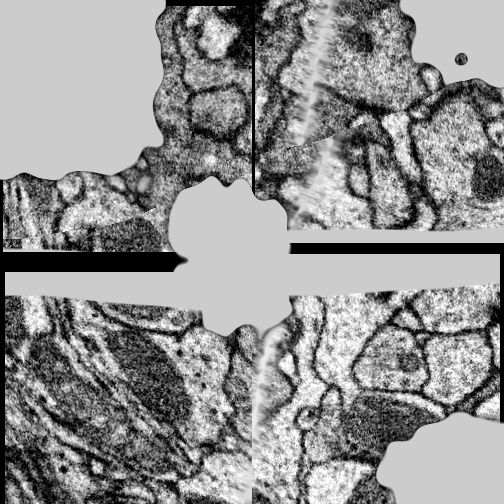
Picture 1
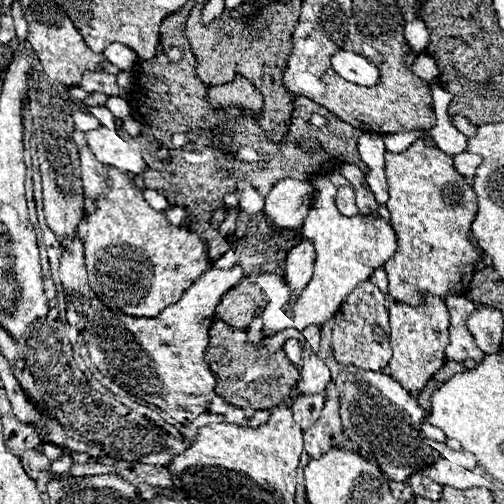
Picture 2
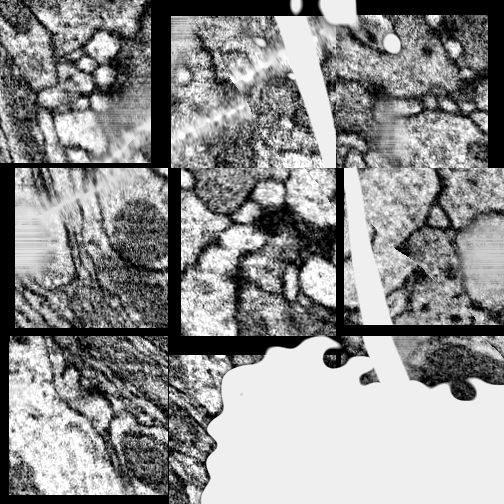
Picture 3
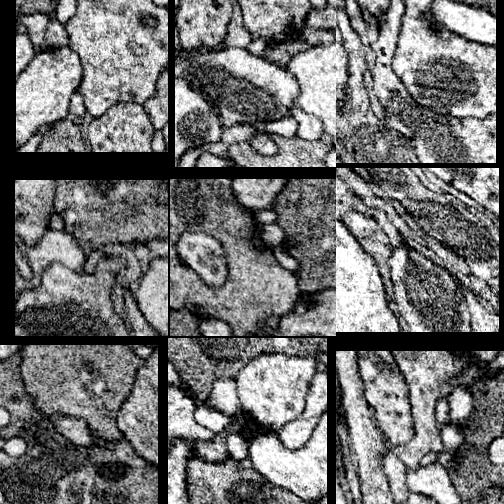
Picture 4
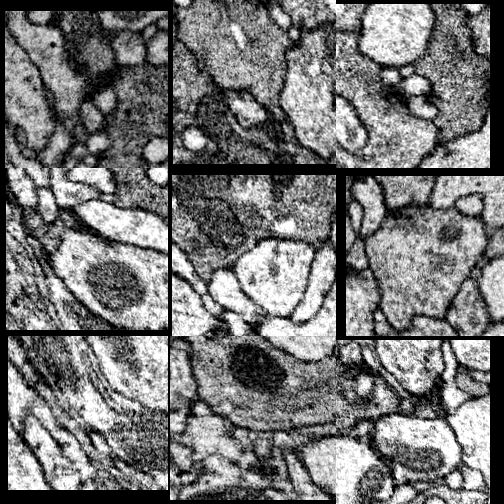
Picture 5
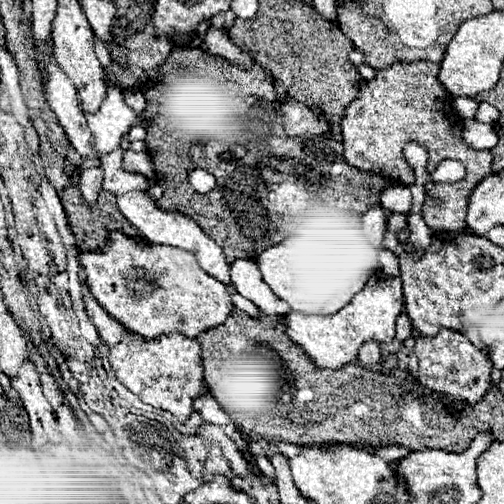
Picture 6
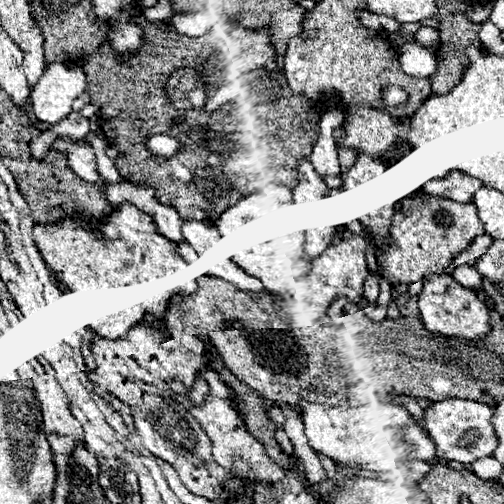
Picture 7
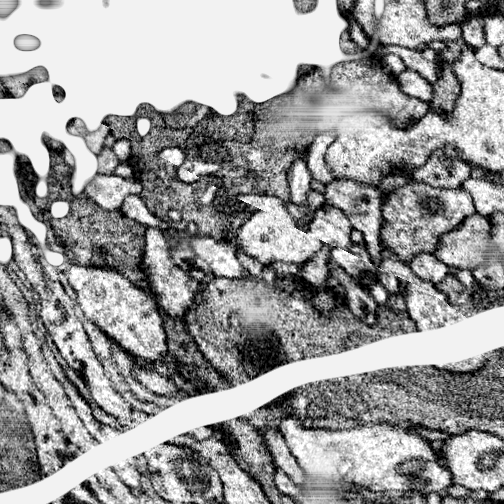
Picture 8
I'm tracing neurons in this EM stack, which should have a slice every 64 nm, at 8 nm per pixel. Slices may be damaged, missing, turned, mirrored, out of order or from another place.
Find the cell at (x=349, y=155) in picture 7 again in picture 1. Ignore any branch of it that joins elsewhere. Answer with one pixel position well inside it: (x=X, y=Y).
(x=471, y=183)

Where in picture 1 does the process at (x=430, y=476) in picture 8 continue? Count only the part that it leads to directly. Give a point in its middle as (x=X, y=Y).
(x=353, y=500)

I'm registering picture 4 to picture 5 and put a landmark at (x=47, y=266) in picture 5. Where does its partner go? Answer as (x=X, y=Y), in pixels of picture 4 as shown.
(x=383, y=63)

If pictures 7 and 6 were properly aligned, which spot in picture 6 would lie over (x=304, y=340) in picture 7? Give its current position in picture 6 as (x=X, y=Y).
(x=294, y=365)

